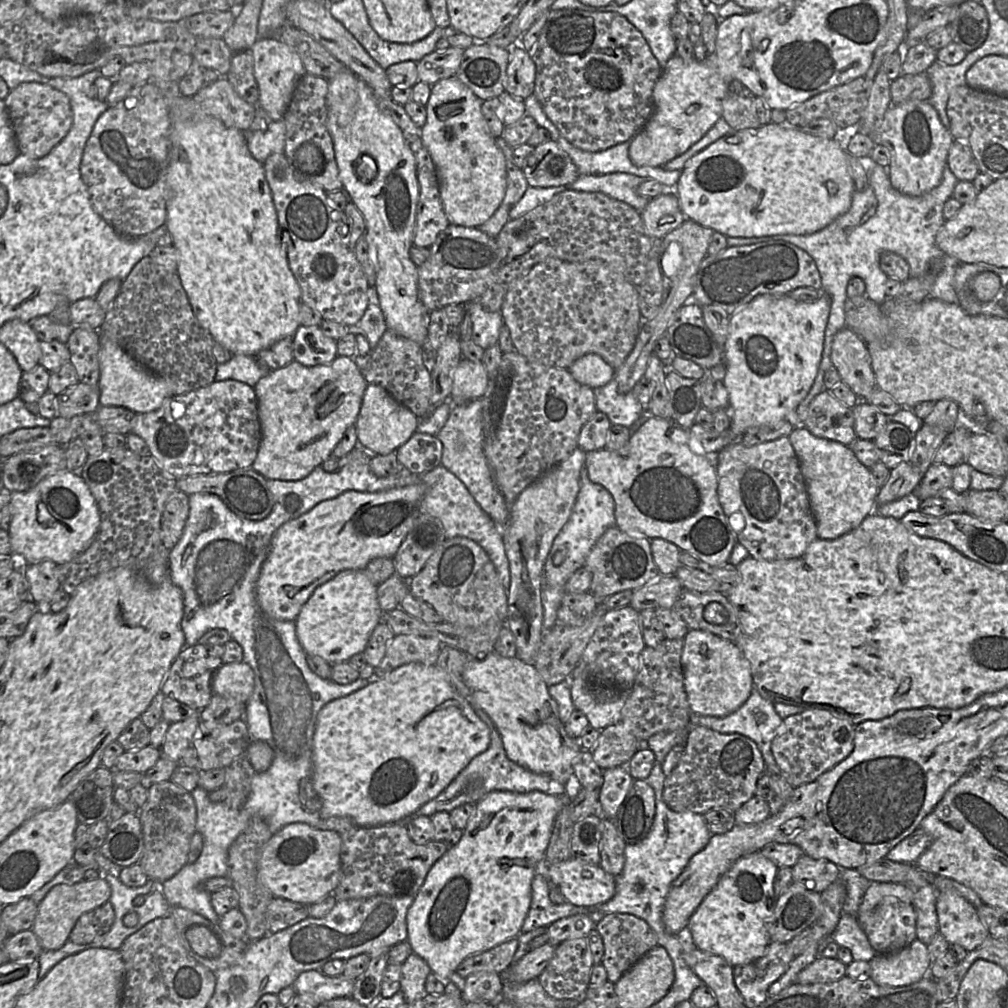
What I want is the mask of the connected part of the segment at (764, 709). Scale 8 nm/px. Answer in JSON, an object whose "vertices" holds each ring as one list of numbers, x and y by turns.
{"vertices":[[753,686,746,702,735,712,727,716,703,716,692,712,690,715,690,729,694,726,704,726,721,734,737,733,752,739,761,752,766,766,777,765,772,754,771,744,775,736,779,733,782,723,783,719,776,713,773,703,763,698,755,686]]}

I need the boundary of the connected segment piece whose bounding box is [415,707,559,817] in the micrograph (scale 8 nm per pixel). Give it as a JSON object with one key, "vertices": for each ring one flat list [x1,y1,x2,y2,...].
{"vertices":[[474,707,477,716,488,726,490,730,490,744,486,751,474,757,470,763,451,781,451,783,434,799,425,803,415,813,431,817,437,812,445,811,450,813,453,809,463,804,476,804,485,795,492,791,507,791,515,793,528,793,531,791,540,791,543,793,554,793,557,787,551,778,544,774,533,773,506,756,503,742,494,723,487,713]]}

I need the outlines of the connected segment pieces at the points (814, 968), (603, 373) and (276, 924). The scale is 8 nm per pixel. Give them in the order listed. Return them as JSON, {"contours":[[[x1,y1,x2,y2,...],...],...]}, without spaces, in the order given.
{"contours":[[[817,957,810,965,800,971,794,983,810,985,831,983,845,976,847,965,838,958]],[[589,353,573,362,568,371,578,383,595,389,609,383,616,369,599,355]],[[272,898,266,911,267,932,279,932,308,917,308,905,283,898]]]}

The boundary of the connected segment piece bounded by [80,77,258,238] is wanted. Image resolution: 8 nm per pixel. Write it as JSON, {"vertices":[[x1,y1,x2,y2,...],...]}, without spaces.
{"vertices":[[220,77,217,81,205,84,205,86,195,95,191,97,178,97,167,99,161,90,152,82,133,87,127,96,114,106,108,109,96,121,92,133,86,143,83,157,80,165,82,180,88,188,92,205,96,212,107,221,120,235,124,237,141,237,150,234,161,226,165,226,167,218,166,204,166,171,171,151,171,132,175,123,192,123,200,121,206,117,213,117,220,120,225,126,236,128,243,132,250,130,251,123,255,117,256,107,258,104,252,105,243,100,233,89,231,83,225,78]]}

